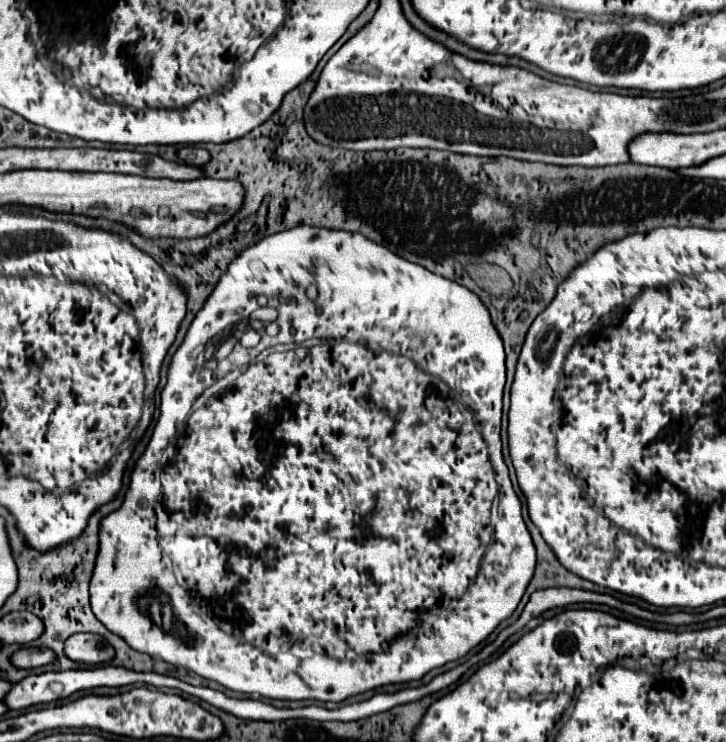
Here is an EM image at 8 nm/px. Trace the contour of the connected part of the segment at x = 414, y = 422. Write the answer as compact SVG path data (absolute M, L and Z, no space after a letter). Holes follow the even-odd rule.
M298 225L260 239L228 265L228 271L224 277L220 277L212 297L208 297L204 309L200 309L200 313L194 317L182 345L172 355L168 381L160 393L160 417L156 419L144 453L132 469L130 487L124 495L122 507L100 521L100 545L90 581L90 603L94 615L114 635L122 637L140 653L186 667L204 679L224 685L230 691L248 695L254 693L280 701L316 699L340 703L352 695L382 685L418 681L428 671L462 659L516 611L536 567L536 549L524 525L520 499L516 497L511 483L500 441L505 361L504 347L490 321L490 313L470 289L432 273L422 265L404 261L404 257L370 241L362 233ZM308 285L318 289L316 299L306 297L304 291ZM262 293L268 297L296 299L296 303L284 305L284 311L278 313L276 323L280 325L280 333L276 335L276 343L302 343L312 337L322 341L320 345L312 347L270 353L262 361L250 363L248 369L240 371L238 377L228 375L222 379L220 387L220 383L216 385L212 371L203 368L205 359L193 359L190 354L194 349L204 347L212 335L218 335L240 319L250 317L250 313L258 309L256 297ZM213 384L214 391L206 405L192 409L194 401L204 393L204 389L212 389ZM380 385L388 389L388 397L384 397L386 393L380 389ZM376 393L382 397L376 399ZM496 495L498 507L492 523L492 505Z

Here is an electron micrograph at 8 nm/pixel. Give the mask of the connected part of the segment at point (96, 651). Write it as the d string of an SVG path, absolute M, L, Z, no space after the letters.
M76 633L64 643L66 655L72 661L82 661L88 665L98 665L98 663L110 663L114 657L112 645L100 635L94 633Z

